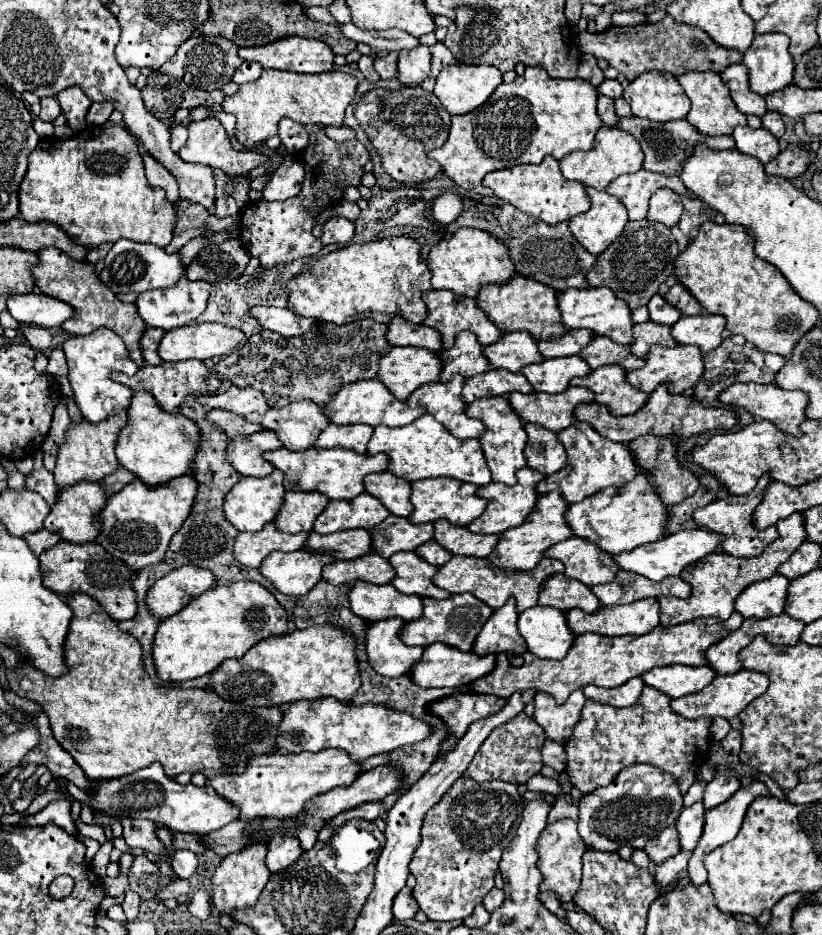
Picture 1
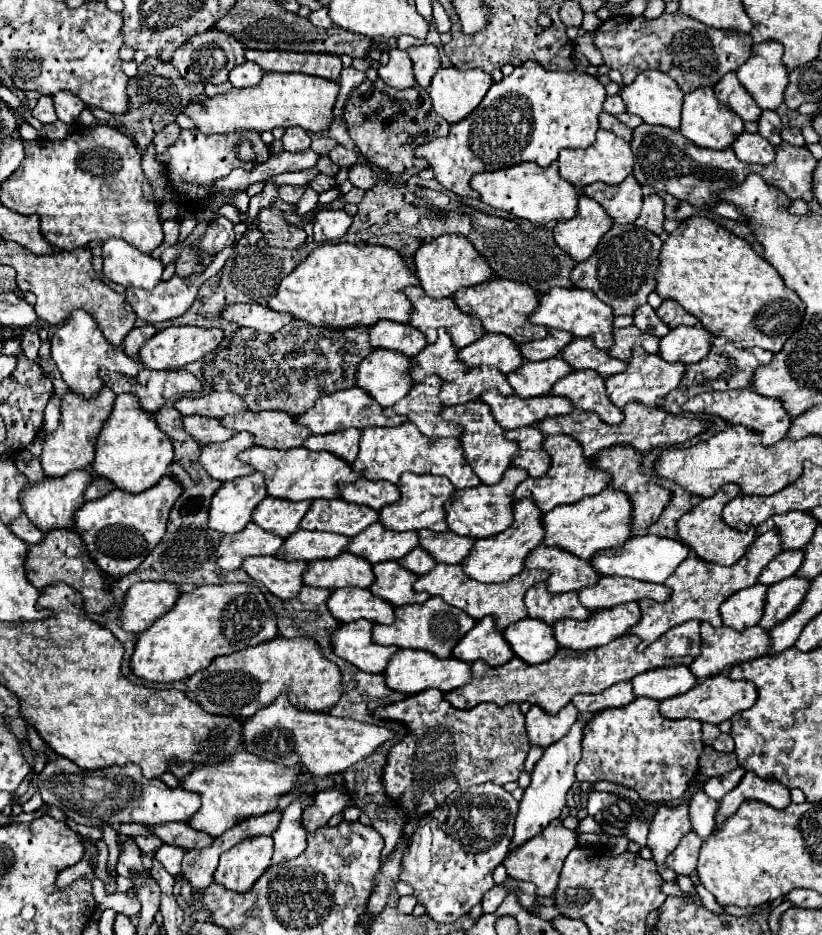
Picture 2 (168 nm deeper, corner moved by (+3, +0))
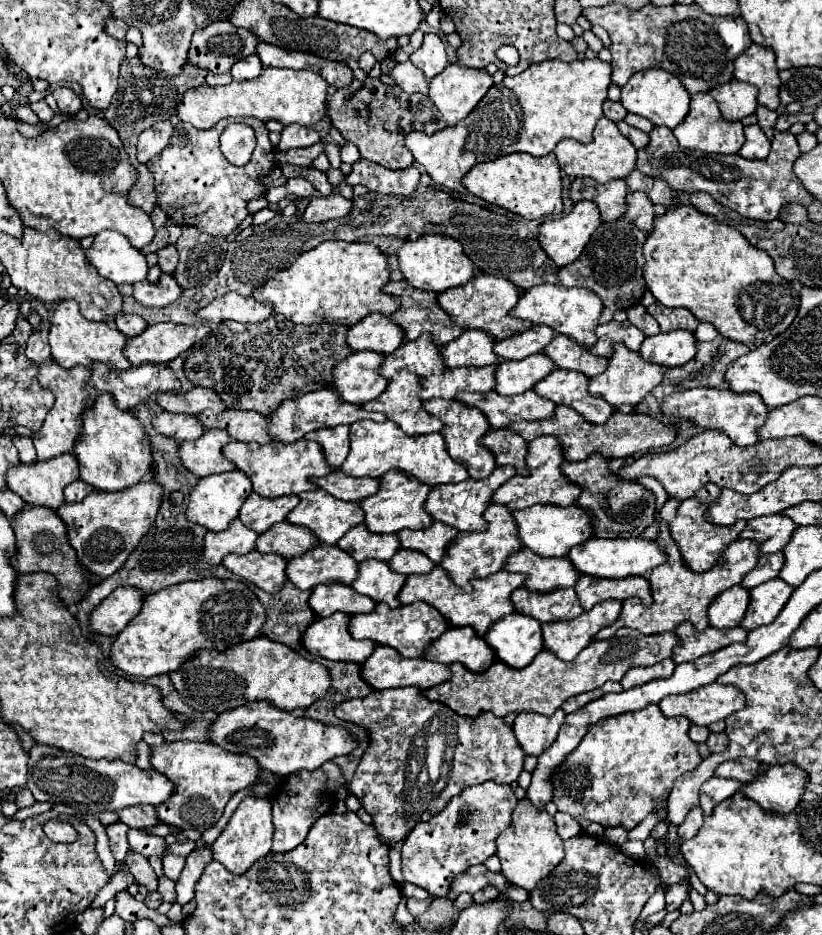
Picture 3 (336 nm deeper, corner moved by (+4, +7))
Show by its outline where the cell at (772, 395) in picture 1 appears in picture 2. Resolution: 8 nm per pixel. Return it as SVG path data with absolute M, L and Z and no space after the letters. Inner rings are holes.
M752 388L726 390L726 392L706 392L706 394L700 394L700 396L692 398L692 400L688 400L684 404L684 410L692 412L692 414L700 414L700 412L718 414L724 420L728 420L730 424L742 424L746 428L762 432L762 444L764 446L772 446L778 440L782 440L786 436L786 432L790 430L790 426L792 426L792 418L788 416L788 412L780 404L780 400L772 400L768 396L760 396Z

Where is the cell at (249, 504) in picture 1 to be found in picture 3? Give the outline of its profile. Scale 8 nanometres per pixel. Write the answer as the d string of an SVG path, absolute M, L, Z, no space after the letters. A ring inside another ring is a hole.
M233 469L229 473L201 477L191 491L189 505L187 505L187 511L185 511L187 519L191 523L203 525L207 531L223 531L223 529L227 529L229 521L233 521L237 517L239 507L243 505L243 501L247 499L247 495L251 491L253 491L251 481L247 481L247 477L237 469Z

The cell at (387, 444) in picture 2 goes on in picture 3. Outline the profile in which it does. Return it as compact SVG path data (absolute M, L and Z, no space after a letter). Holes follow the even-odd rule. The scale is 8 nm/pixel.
M355 421L353 425L349 425L349 439L351 439L351 451L341 465L341 471L351 477L379 479L387 471L397 469L413 475L415 479L419 479L429 487L437 487L443 483L459 483L469 477L467 469L449 457L445 439L439 433L409 437L393 421L383 421L383 423Z

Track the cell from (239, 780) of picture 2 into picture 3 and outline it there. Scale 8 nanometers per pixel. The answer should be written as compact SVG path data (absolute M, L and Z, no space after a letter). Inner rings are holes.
M165 741L159 747L153 745L151 767L175 785L175 793L163 805L155 807L157 817L179 829L195 829L201 833L221 819L229 797L235 791L253 785L259 775L259 765L253 757L233 755L219 745L195 741Z

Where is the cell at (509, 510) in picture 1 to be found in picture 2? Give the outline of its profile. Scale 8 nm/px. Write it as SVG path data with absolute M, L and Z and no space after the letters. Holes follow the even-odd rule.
M508 468L502 482L494 484L494 486L476 486L476 488L466 488L466 490L456 490L456 494L452 496L452 500L448 500L446 512L448 512L448 526L452 532L460 534L460 536L472 536L472 538L490 538L498 532L502 532L504 528L508 528L514 520L512 516L512 508L514 508L514 500L512 494L516 490L516 486L520 482L524 482L528 478L528 472L524 472L522 468Z

